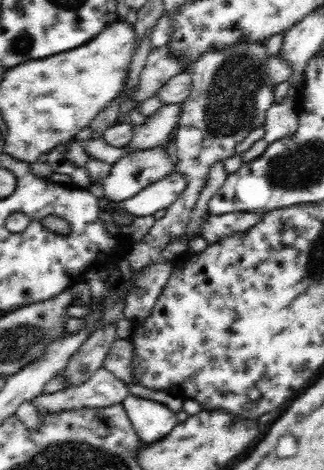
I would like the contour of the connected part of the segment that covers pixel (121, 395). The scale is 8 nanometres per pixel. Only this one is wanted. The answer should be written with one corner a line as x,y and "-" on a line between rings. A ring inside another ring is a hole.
99,368
85,383
41,394
29,399
37,418
44,420
49,414
81,408
106,408
121,404
130,391
125,382
107,368

